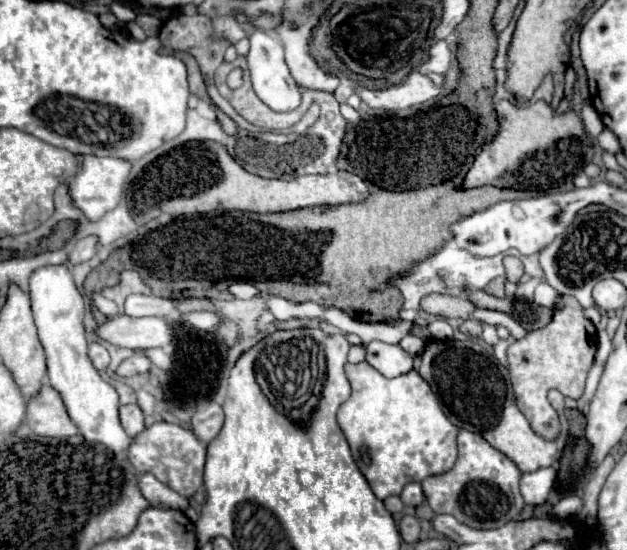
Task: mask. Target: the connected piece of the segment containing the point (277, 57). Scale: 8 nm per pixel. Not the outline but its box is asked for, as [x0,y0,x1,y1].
[248,32,300,112]

